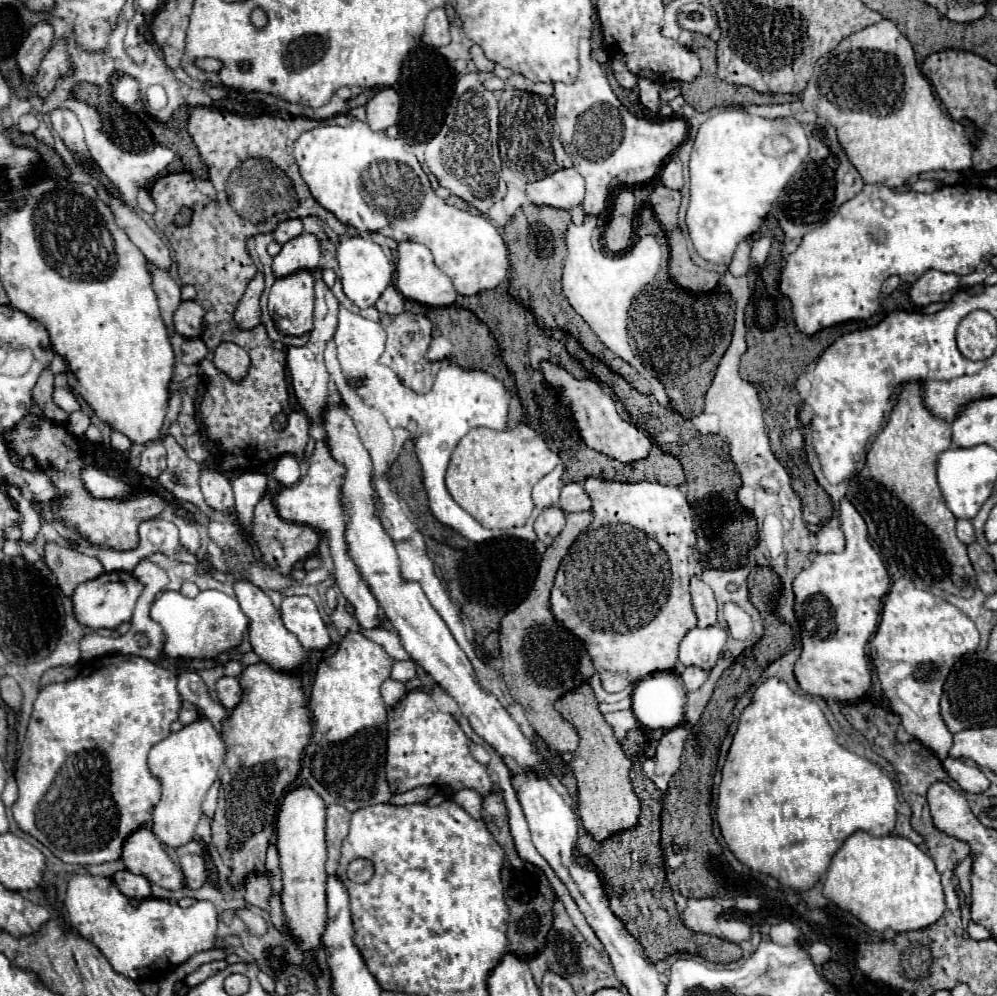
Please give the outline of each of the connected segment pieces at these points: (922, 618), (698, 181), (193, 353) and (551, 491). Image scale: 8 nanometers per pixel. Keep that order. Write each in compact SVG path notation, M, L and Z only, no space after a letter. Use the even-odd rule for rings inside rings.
M907 578L893 582L893 586L885 598L885 604L883 604L881 624L879 624L873 640L869 642L871 658L875 664L883 694L889 698L891 710L901 718L903 728L915 740L919 740L923 746L933 750L939 760L947 758L947 752L953 744L953 734L949 732L949 728L945 726L945 722L939 714L941 690L943 690L943 684L945 684L953 664L963 654L973 652L977 648L977 644L979 644L979 632L977 632L975 624L971 622L971 618L967 618L959 608L955 608L953 604L949 604L947 600L943 600L939 596L933 596L931 592L917 590Z
M725 108L709 116L697 132L693 150L691 150L691 164L689 164L689 206L687 206L687 216L685 224L689 228L691 242L697 250L697 254L713 264L731 264L731 258L737 250L737 246L749 238L753 232L761 228L765 222L771 204L777 200L781 190L787 186L791 176L797 172L799 164L809 152L809 142L805 136L805 130L797 118L763 118L763 116L753 116L743 112L741 108ZM783 134L787 136L793 144L795 150L789 152L789 162L771 162L769 156L765 154L763 146L771 136Z
M191 338L191 340L185 340L183 342L183 362L185 364L197 364L205 358L207 354L207 346L201 338Z
M559 464L551 474L543 476L535 486L533 486L533 502L537 508L549 508L549 506L559 506L559 492L563 486L561 480L563 474L563 464Z

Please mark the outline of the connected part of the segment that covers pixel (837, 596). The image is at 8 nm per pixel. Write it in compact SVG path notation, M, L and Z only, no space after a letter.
M843 498L841 500L841 528L847 538L847 546L839 554L815 554L813 562L793 580L795 592L795 614L801 624L801 656L795 662L795 678L803 694L821 696L823 700L833 700L839 704L855 704L863 700L871 688L869 662L865 658L865 644L877 628L877 618L881 612L881 600L889 588L889 574L879 558L879 554L867 542L867 526L857 508Z

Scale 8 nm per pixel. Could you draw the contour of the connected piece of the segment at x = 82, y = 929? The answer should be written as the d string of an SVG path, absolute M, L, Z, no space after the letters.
M91 874L73 876L67 886L65 912L69 926L95 944L115 972L131 980L139 980L141 968L143 980L153 980L157 976L157 966L161 978L167 966L179 966L193 954L215 946L217 910L211 902L195 902L189 908L181 908L167 900L147 898L133 904L109 878Z

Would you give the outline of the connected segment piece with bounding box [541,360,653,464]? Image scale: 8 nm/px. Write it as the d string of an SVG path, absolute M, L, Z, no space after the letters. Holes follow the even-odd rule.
M543 360L541 362L541 370L543 370L543 376L545 380L559 390L559 396L561 396L561 402L573 412L573 418L575 418L575 424L577 424L577 430L583 438L583 442L605 454L605 456L611 456L619 462L625 462L625 464L631 464L635 460L641 460L641 458L647 458L653 442L649 440L649 434L645 430L639 430L637 426L631 422L621 420L621 416L617 414L617 408L615 408L615 402L603 394L601 386L597 380L591 380L591 378L585 378L585 380L577 380L573 378L565 368L549 362L549 360ZM641 438L645 438L645 444L647 446L641 446Z

